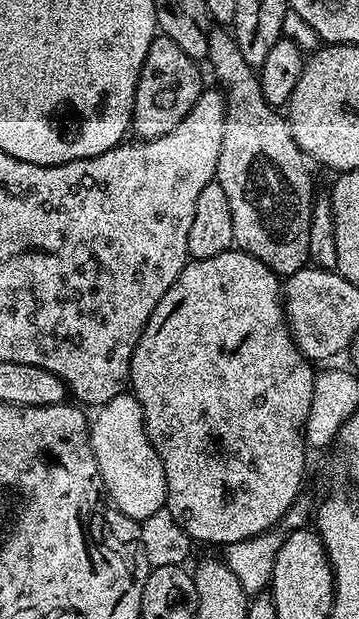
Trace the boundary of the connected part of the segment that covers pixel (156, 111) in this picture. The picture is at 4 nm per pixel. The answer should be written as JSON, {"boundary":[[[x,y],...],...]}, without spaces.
{"boundary":[[[158,37],[150,45],[150,53],[146,53],[146,61],[142,65],[142,73],[138,77],[138,89],[134,97],[134,113],[132,114],[133,132],[137,131],[141,140],[158,139],[170,133],[190,113],[194,101],[200,95],[200,71],[197,60],[186,57],[174,41]]]}

